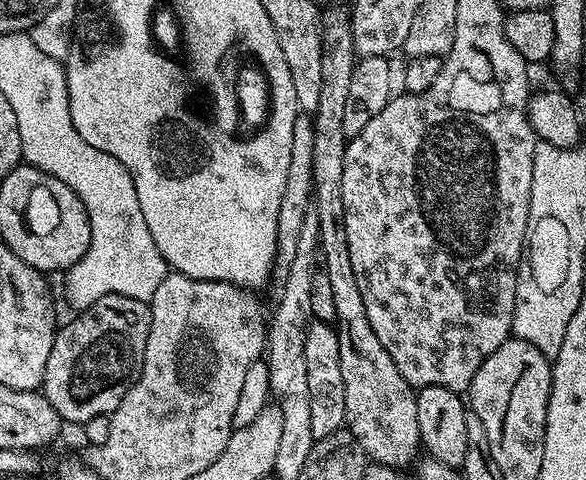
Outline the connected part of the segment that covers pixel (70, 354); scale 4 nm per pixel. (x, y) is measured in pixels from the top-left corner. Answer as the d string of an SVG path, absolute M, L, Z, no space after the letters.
M110 294L74 317L68 326L58 327L49 364L45 364L41 393L64 423L84 424L95 416L111 415L138 380L145 340L149 340L151 311L146 302Z

